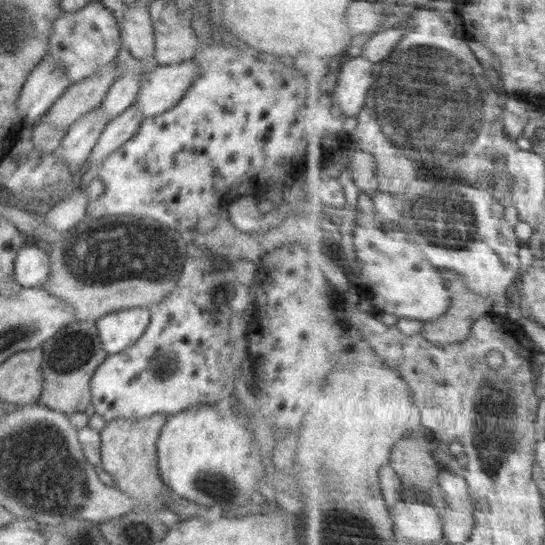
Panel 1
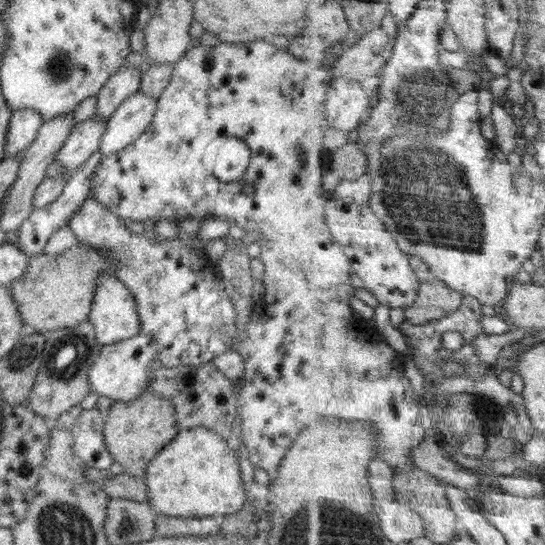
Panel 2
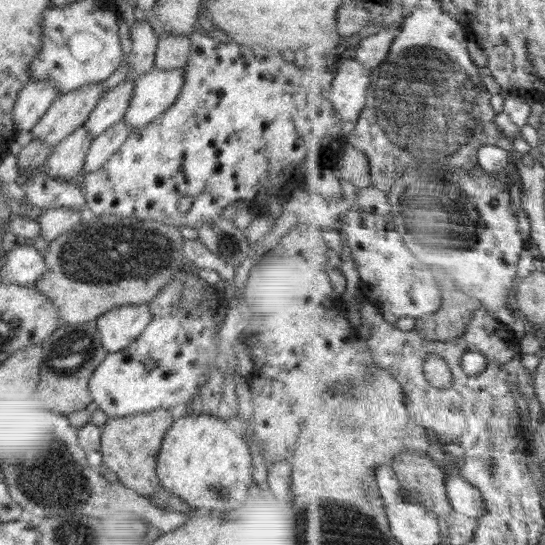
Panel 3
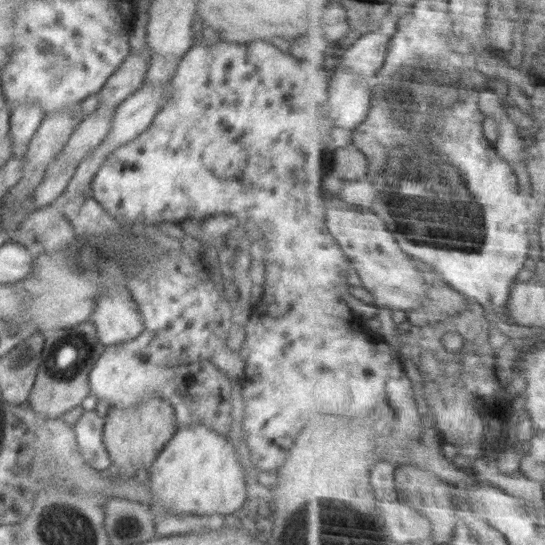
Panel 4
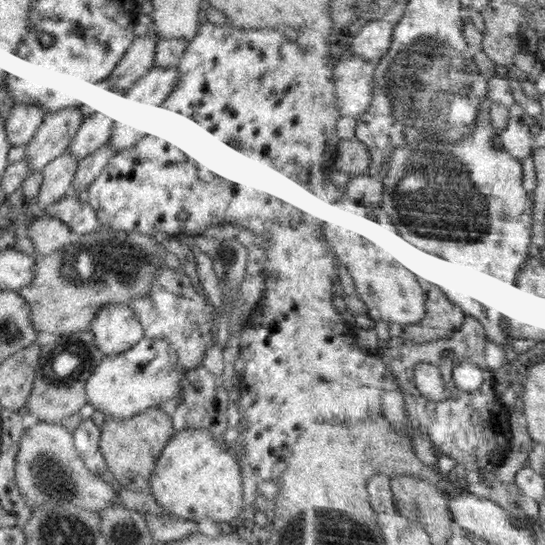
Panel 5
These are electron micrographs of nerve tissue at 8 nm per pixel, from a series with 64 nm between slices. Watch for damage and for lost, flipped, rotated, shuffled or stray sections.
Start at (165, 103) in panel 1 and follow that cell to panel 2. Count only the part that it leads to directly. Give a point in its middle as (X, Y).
(133, 117)

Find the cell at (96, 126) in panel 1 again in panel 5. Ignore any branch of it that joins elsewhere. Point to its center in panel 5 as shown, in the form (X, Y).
(58, 177)

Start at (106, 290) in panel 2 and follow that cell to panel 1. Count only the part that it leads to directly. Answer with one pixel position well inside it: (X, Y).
(119, 331)

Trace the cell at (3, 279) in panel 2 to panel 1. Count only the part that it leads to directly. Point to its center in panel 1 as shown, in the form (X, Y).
(32, 265)

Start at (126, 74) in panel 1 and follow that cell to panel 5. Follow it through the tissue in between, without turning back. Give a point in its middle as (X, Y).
(94, 132)

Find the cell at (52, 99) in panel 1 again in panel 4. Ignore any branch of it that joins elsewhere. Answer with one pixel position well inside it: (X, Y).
(25, 120)

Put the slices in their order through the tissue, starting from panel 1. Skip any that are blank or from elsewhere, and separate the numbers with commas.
1, 3, 5, 4, 2

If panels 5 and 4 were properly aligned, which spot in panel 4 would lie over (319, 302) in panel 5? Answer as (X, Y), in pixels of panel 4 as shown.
(323, 292)

